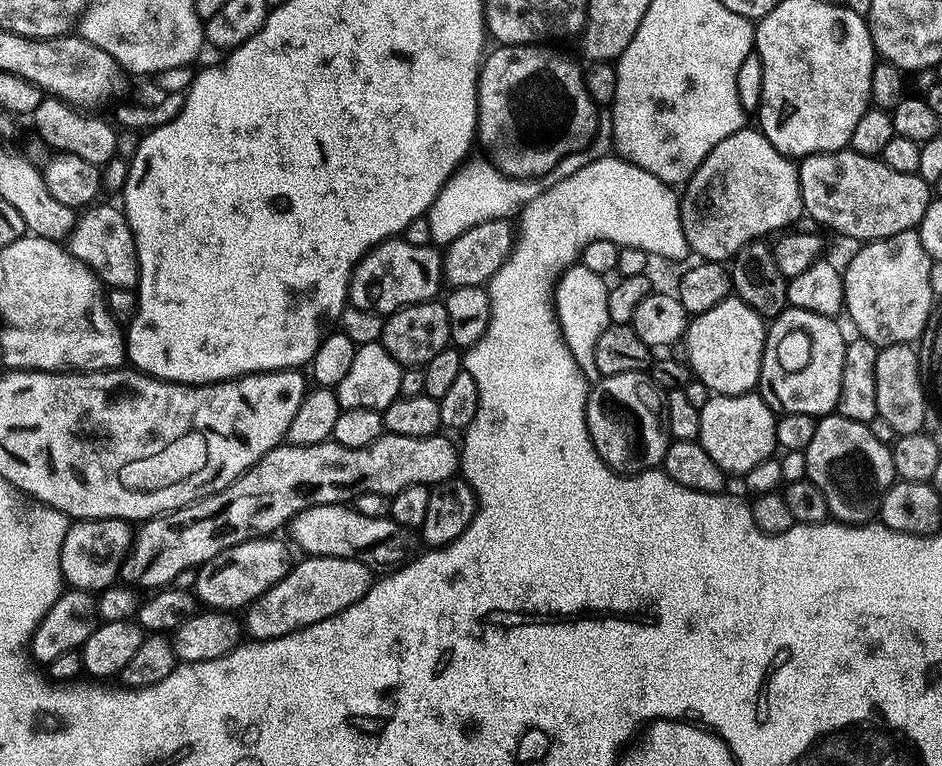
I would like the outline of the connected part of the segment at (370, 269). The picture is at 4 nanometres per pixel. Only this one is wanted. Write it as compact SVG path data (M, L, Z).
M393 238L369 250L356 263L356 268L352 271L352 281L348 283L348 299L353 308L378 312L387 318L399 308L437 299L441 295L440 284L444 283L444 257L435 247L410 246L410 242L406 242L403 238Z

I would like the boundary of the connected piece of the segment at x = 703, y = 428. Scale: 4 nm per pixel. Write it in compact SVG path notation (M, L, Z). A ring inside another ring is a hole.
M758 394L742 396L709 395L706 406L700 408L700 438L698 443L718 462L718 466L726 474L739 472L745 474L752 467L777 451L776 421L777 413L768 407Z

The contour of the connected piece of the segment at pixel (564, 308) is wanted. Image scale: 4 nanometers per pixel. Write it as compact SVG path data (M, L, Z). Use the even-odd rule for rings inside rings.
M579 262L560 272L554 284L555 319L560 327L560 334L574 362L580 367L580 373L589 382L601 379L600 371L594 366L594 346L610 323L608 289L605 277L594 274L594 270L586 270L586 266Z

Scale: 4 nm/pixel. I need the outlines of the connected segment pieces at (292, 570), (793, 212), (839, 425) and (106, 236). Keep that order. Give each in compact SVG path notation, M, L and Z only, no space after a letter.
M308 556L301 564L293 563L275 586L266 590L242 616L242 628L252 640L273 640L302 630L314 622L322 622L346 606L354 606L374 583L373 569L350 558Z
M745 126L739 128L734 134L723 138L718 146L714 146L714 150L710 150L710 154L706 154L706 158L698 165L696 172L688 180L688 183L683 185L682 195L680 196L680 217L682 218L682 230L686 234L686 242L689 249L693 253L696 252L701 261L704 262L728 262L736 255L738 250L742 250L742 246L746 246L752 240L758 240L767 237L767 232L779 233L781 230L787 229L789 226L795 225L796 220L804 212L804 203L800 197L800 173L797 165L793 163L789 157L783 156L777 148L765 138L764 133L757 130L755 127Z
M829 414L817 419L814 438L810 438L810 446L805 448L803 453L806 458L807 479L812 480L814 486L818 486L818 490L822 490L822 494L826 494L826 506L829 513L837 521L845 524L859 526L871 521L877 511L880 497L897 479L891 447L878 442L878 438L874 438L874 434L870 434L867 424L854 422L839 414Z
M108 204L102 205L101 208L96 207L89 207L83 213L85 216L81 215L77 219L66 237L66 247L91 272L96 273L108 288L135 289L140 279L140 267L128 219L119 207L111 208Z

